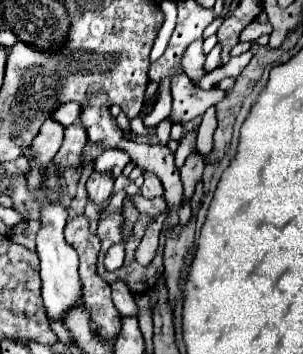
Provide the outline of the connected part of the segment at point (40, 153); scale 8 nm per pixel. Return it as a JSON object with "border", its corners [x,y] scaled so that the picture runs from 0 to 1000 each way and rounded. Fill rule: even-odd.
{"border":[[[158,333],[139,350],[125,384],[112,390],[112,401],[106,401],[112,452],[99,458],[106,486],[86,503],[92,508],[92,525],[106,537],[132,537],[132,525],[139,525],[139,492],[145,492],[152,469],[172,458],[172,446],[185,441],[198,407],[205,407],[205,379],[211,379],[211,362],[191,345],[178,345],[178,339]]]}

